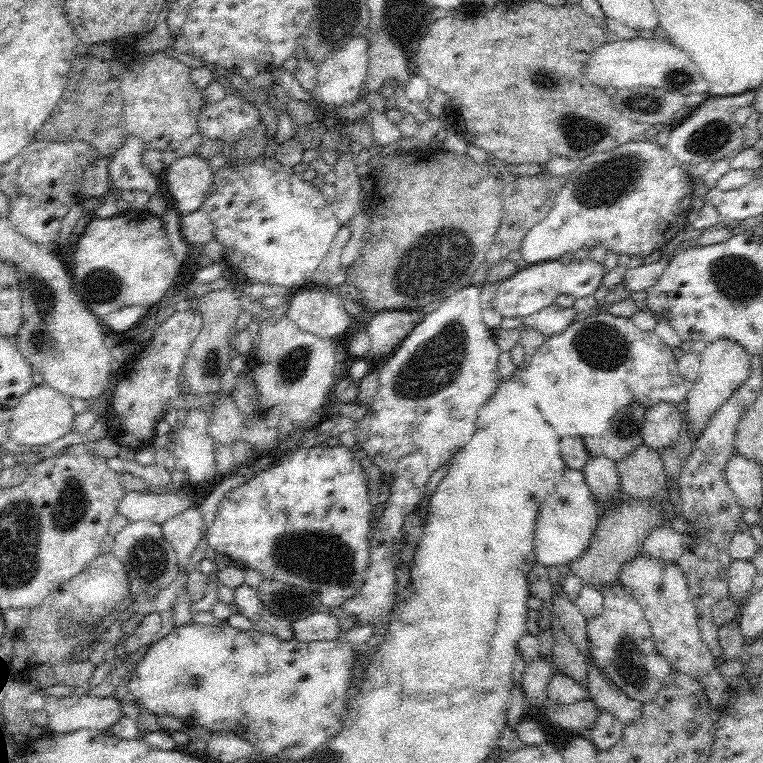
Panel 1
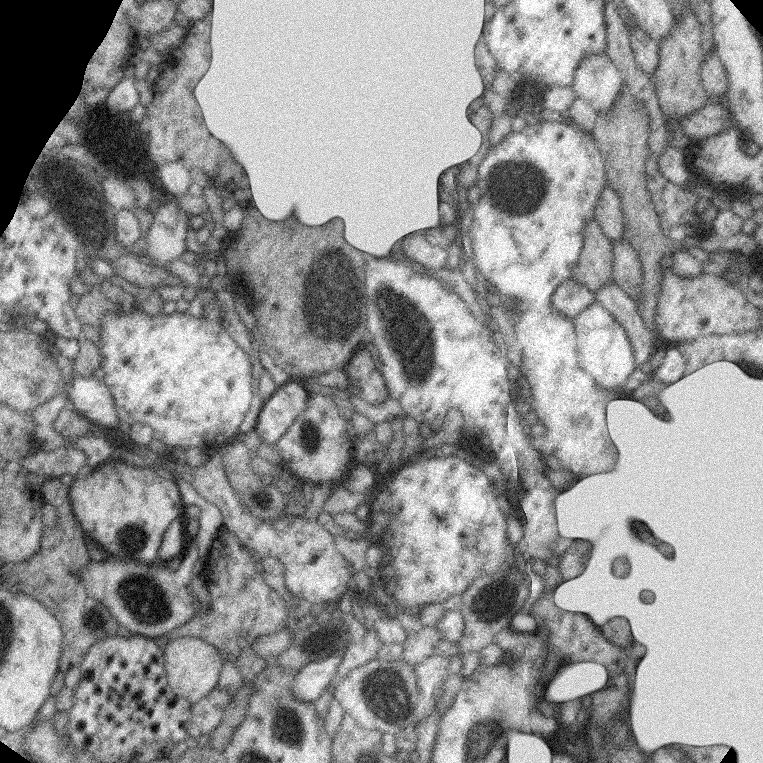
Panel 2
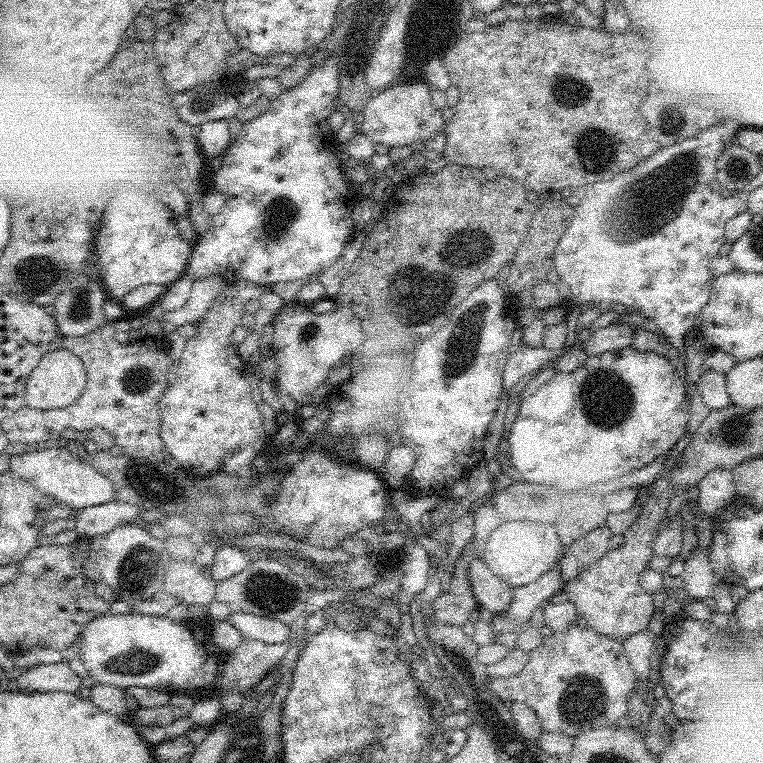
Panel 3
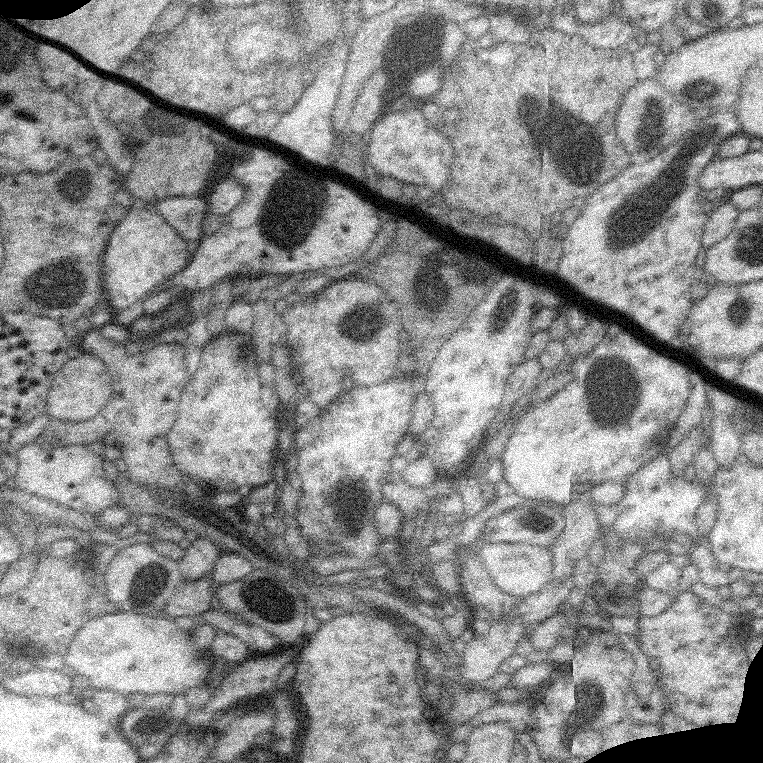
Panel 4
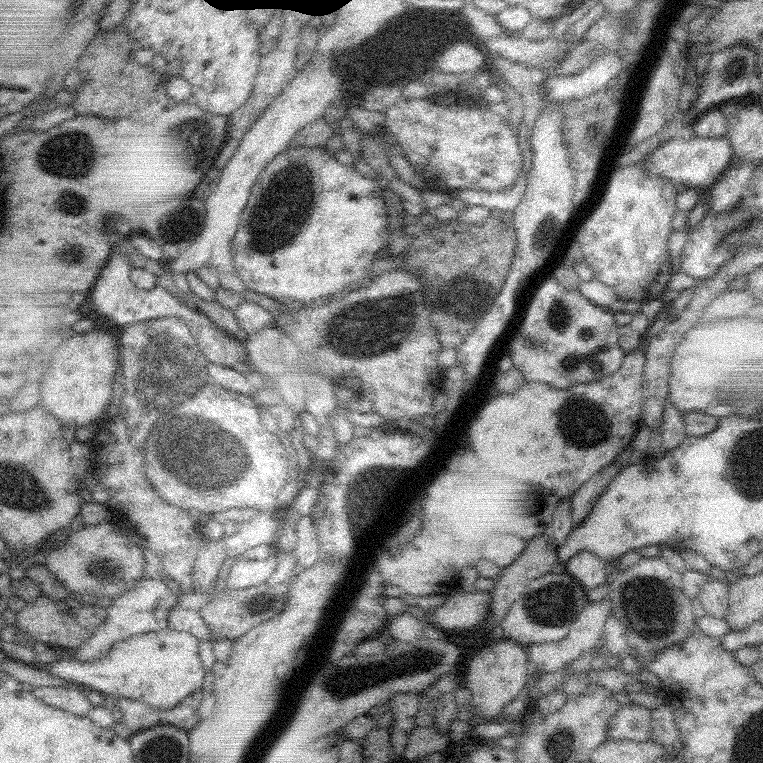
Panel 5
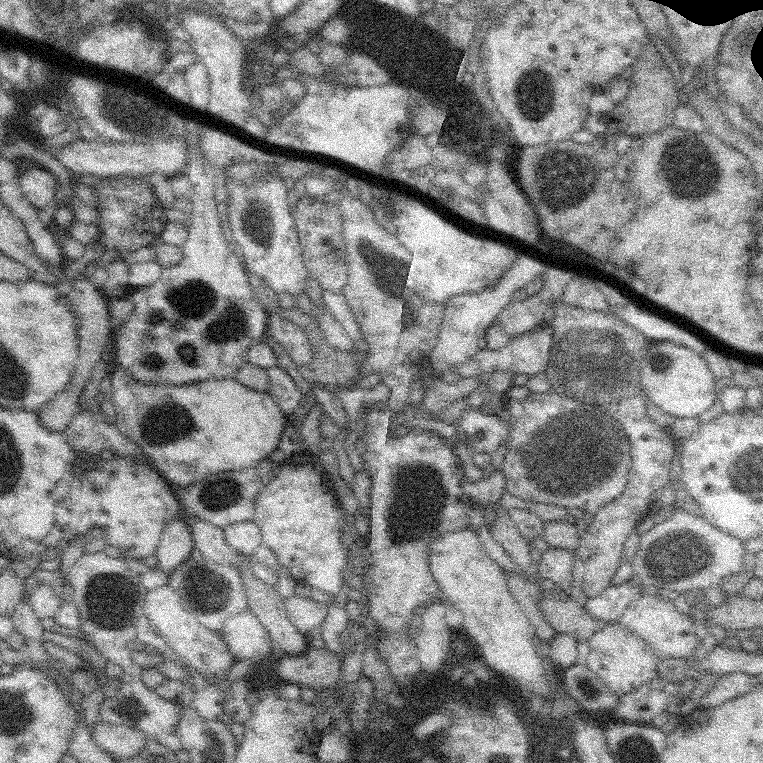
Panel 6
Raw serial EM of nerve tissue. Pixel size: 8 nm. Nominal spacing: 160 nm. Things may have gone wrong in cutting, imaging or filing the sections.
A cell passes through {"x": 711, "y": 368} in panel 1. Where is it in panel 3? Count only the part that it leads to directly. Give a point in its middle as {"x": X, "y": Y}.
{"x": 753, "y": 384}

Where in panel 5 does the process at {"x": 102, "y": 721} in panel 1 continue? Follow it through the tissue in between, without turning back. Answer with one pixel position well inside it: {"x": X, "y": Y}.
{"x": 73, "y": 700}

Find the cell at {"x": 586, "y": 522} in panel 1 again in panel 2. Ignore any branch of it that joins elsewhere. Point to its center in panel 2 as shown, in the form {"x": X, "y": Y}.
{"x": 604, "y": 348}

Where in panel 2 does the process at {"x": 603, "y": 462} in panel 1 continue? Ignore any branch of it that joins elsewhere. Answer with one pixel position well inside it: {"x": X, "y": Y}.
{"x": 610, "y": 295}

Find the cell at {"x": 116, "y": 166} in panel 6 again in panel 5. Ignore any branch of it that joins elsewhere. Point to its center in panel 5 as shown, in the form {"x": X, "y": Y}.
{"x": 699, "y": 163}

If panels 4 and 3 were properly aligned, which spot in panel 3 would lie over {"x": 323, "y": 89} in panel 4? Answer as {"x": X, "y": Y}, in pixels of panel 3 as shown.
{"x": 335, "y": 59}

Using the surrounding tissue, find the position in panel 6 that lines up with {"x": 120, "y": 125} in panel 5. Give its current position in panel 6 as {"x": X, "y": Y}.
{"x": 634, "y": 149}

